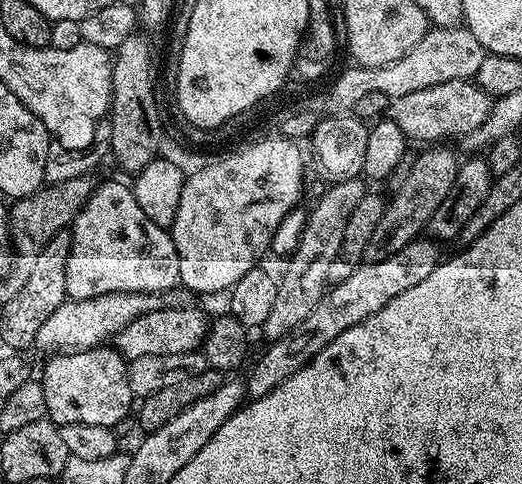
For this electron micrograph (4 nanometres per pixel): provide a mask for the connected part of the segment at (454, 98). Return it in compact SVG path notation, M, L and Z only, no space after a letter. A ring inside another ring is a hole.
M473 80L436 83L408 95L393 98L388 110L389 120L395 121L411 142L442 143L446 137L465 138L467 133L476 131L484 119L488 119L492 99Z

